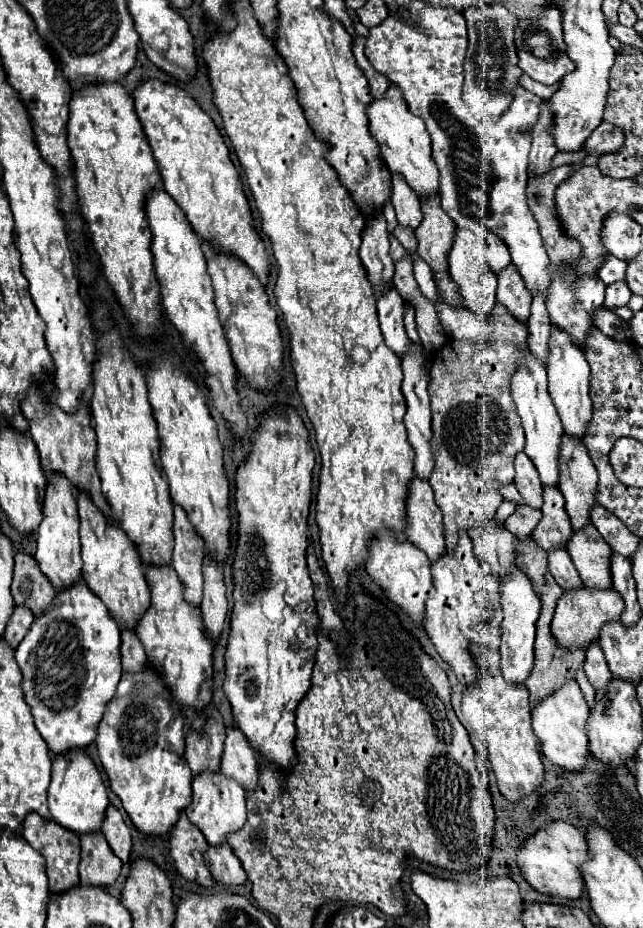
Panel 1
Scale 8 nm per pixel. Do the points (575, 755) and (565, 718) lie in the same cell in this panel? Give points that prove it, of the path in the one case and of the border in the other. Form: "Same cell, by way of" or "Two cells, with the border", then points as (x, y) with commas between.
Same cell, by way of (565, 737)

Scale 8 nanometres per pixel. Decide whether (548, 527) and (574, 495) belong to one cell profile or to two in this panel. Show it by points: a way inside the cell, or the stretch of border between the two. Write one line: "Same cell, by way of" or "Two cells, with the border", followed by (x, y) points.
Two cells, with the border (558, 486), (561, 490), (561, 493), (563, 494), (565, 500), (565, 509), (567, 510), (568, 516), (570, 517), (572, 528), (574, 530)

